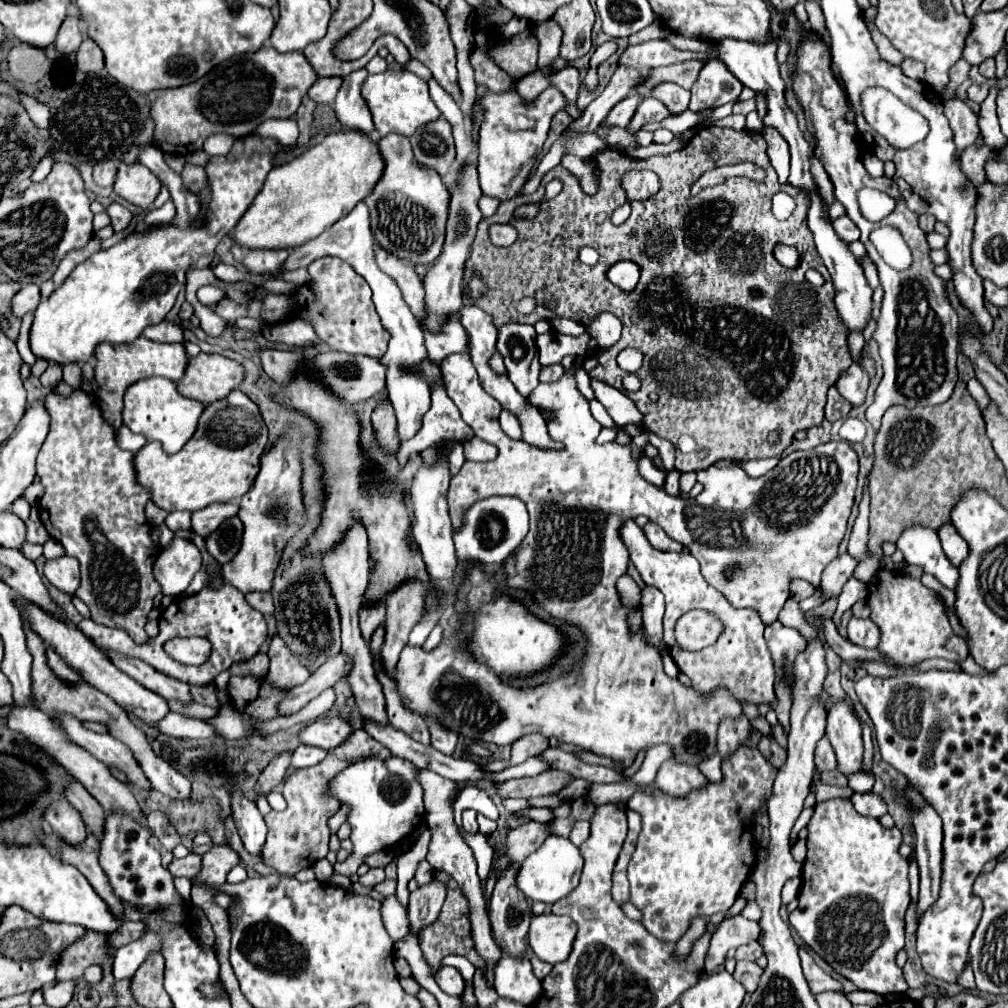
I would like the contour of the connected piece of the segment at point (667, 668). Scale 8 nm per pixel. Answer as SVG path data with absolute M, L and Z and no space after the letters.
M661 649L659 653L662 658L664 672L671 678L677 678L679 669L670 656L669 652L665 649Z

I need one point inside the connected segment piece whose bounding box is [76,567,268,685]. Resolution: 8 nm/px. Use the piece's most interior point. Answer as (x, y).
(236, 632)

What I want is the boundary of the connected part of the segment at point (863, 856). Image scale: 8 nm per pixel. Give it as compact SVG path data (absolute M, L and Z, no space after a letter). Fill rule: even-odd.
M848 797L818 803L808 823L808 855L802 867L798 907L790 913L790 925L806 945L810 945L836 973L852 981L860 991L880 995L904 995L908 991L902 969L894 963L896 953L904 947L904 913L910 905L908 859L900 857L900 843L902 833L896 827L886 829L878 819L856 813Z

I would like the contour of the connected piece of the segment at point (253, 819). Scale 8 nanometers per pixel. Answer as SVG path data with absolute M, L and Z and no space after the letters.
M234 793L232 809L234 809L234 821L246 851L260 857L260 849L264 845L264 837L268 829L264 825L264 817L256 809L256 803L252 799L244 799L240 793Z

